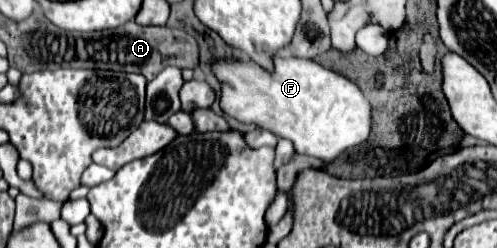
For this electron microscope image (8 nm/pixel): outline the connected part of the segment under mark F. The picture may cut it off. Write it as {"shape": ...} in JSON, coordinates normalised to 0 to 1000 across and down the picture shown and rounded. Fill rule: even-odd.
{"shape":[[[553,226],[553,290],[537,290],[521,258],[489,258],[485,242],[437,242],[429,250],[429,282],[445,331],[445,435],[453,460],[493,500],[509,492],[525,516],[541,516],[553,548],[586,565],[602,621],[630,629],[650,653],[674,653],[698,597],[722,589],[746,548],[746,419],[722,347],[630,242]]]}

